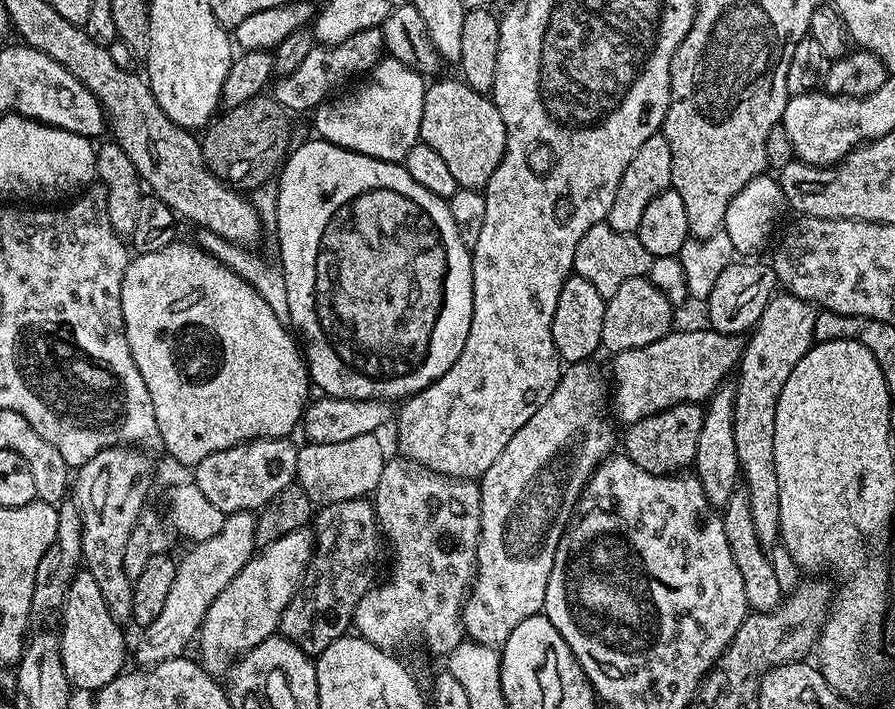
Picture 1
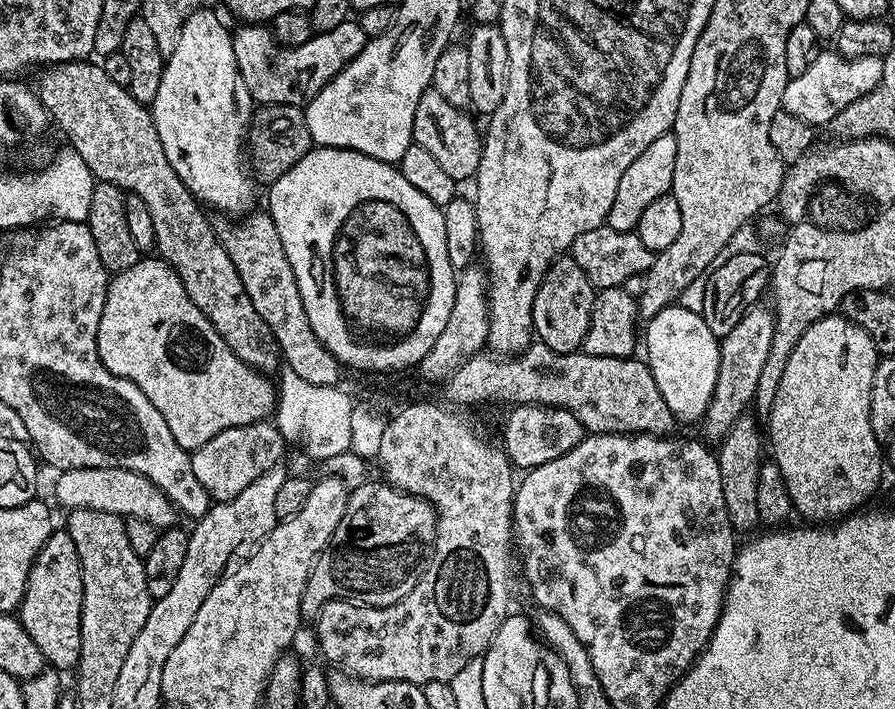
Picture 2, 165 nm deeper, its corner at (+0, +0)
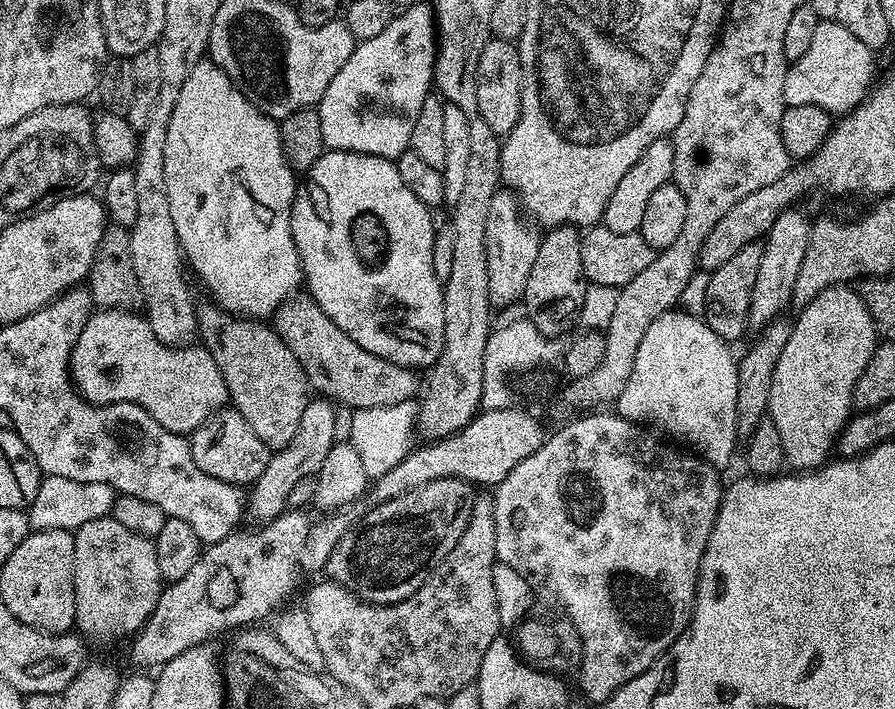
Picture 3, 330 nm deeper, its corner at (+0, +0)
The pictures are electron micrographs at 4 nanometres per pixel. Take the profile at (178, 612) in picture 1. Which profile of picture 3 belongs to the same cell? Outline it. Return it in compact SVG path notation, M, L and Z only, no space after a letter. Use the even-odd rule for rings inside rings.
M328 398L309 399L306 410L302 410L302 422L298 422L298 431L284 448L273 451L266 462L266 470L262 478L251 485L246 496L246 512L256 522L267 522L280 516L288 508L290 490L302 478L316 476L322 470L322 462L326 462L326 454L330 454L332 445L337 443L335 436L335 416L338 408Z

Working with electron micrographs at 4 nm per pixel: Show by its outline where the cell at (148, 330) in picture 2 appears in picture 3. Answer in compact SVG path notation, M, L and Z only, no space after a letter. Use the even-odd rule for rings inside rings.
M126 308L93 311L74 342L70 371L76 391L92 404L130 402L142 406L171 432L191 434L229 403L218 362L203 346L163 344L143 315Z

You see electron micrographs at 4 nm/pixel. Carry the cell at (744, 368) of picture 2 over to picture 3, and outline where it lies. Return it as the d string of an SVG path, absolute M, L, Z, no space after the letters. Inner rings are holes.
M793 206L786 209L762 240L762 262L758 266L758 278L754 282L754 294L748 311L749 329L759 330L766 327L770 321L785 311L784 307L792 304L794 294L794 281L792 276L798 276L802 270L802 258L806 258L806 246L810 246L810 230L812 220L804 212L799 212L799 207Z

